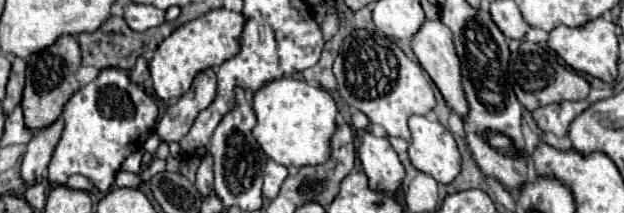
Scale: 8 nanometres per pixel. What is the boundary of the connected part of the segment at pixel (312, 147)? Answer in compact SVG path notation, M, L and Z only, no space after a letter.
M282 77L266 83L254 93L252 109L256 115L252 135L272 161L284 167L306 167L320 165L330 157L328 141L336 129L338 109L326 89L292 77Z

